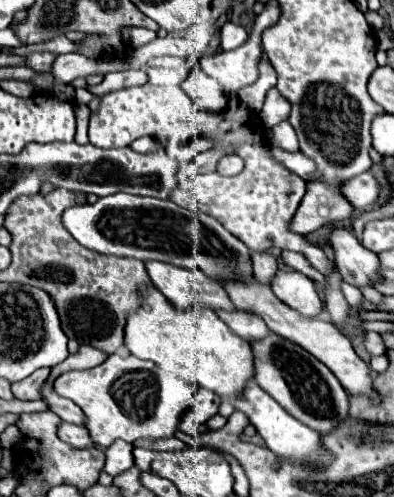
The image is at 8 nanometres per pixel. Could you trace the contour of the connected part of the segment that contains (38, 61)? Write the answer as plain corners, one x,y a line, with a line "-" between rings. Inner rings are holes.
30,53
26,55
26,67
32,69
34,73
50,73
52,71
52,63
58,55
56,53

